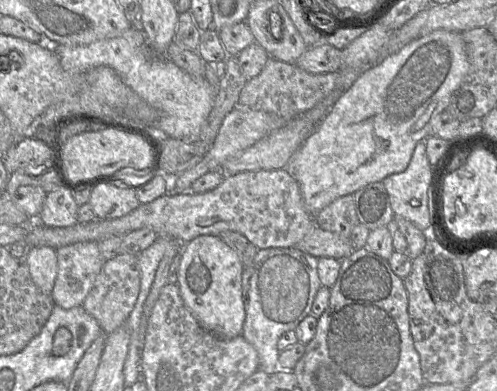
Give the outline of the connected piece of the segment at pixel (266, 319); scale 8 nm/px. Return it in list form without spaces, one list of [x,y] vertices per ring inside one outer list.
[[[266,248],[266,249],[259,249],[256,256],[254,257],[253,262],[251,265],[246,267],[245,275],[242,275],[242,299],[244,303],[244,310],[245,310],[245,320],[242,328],[242,336],[244,339],[249,342],[257,351],[258,358],[259,358],[259,369],[264,371],[268,375],[272,374],[274,371],[279,369],[278,366],[278,359],[279,359],[279,349],[277,347],[278,340],[280,336],[288,331],[295,331],[298,324],[306,318],[308,315],[312,315],[312,305],[314,299],[318,293],[318,290],[322,286],[319,276],[318,276],[318,258],[310,255],[309,253],[303,252],[297,248]]]

